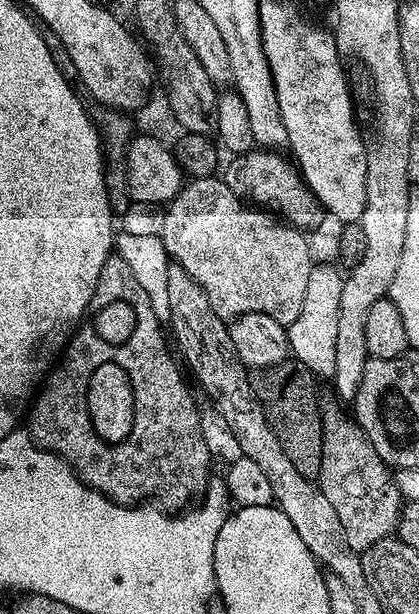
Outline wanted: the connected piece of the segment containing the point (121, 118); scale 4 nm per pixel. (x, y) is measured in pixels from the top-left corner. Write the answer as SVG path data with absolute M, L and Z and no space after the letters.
M46 32L43 33L44 44L48 44L48 52L52 52L52 61L56 63L56 68L60 68L60 76L68 80L68 84L74 90L74 95L80 100L80 104L86 107L88 116L96 128L96 132L102 141L102 153L106 167L104 168L104 188L108 192L108 204L110 211L115 216L121 216L128 212L132 205L130 189L128 188L128 148L130 141L136 137L134 122L129 113L125 110L117 110L111 106L105 106L103 102L95 102L94 97L88 92L86 85L80 80L80 72L76 72L76 64L72 64L72 56L68 56L68 48L60 44L60 36Z

